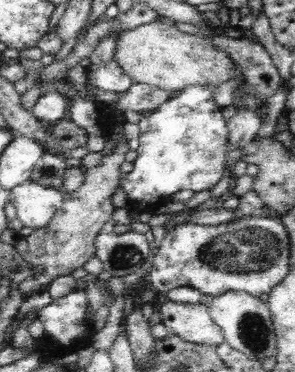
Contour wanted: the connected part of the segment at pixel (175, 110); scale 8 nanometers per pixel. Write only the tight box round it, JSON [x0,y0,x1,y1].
[120,86,230,211]

